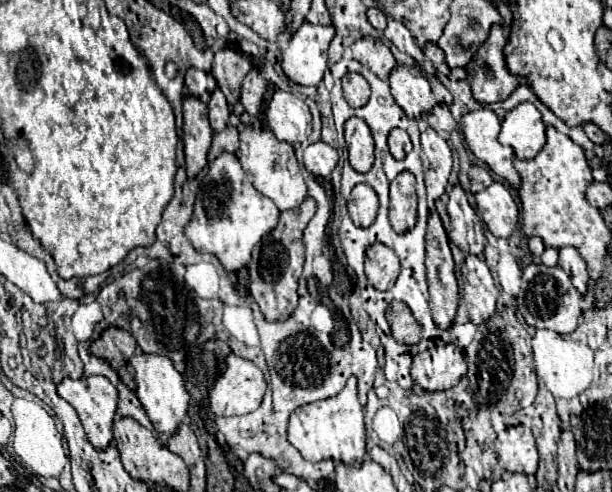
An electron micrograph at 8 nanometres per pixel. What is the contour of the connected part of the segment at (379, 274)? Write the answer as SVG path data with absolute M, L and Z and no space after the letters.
M373 244L367 250L367 262L365 262L365 276L369 284L377 290L391 290L397 276L399 276L399 258L397 254L383 246Z

